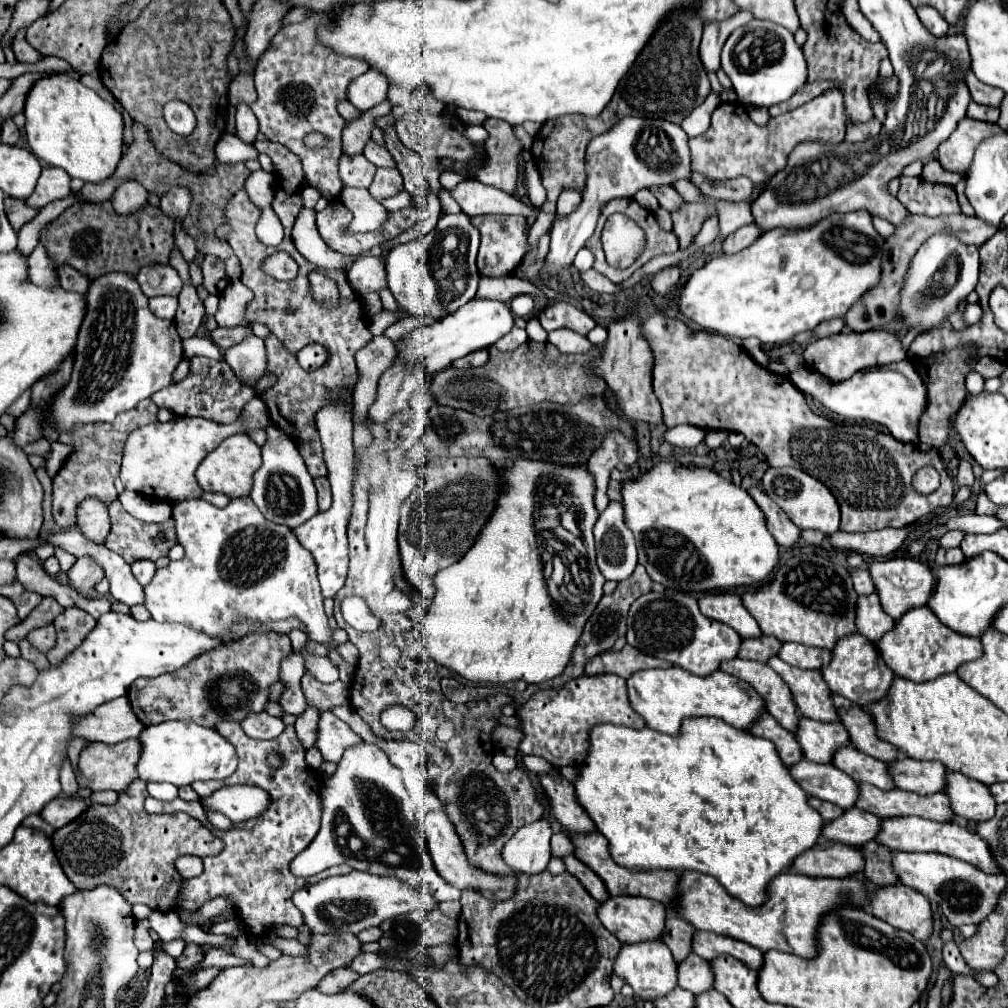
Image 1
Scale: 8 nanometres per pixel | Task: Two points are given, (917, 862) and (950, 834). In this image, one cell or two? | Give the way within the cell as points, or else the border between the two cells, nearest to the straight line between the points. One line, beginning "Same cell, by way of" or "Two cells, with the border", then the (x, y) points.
Two cells, with the border (892, 852), (935, 852), (936, 854), (950, 855), (951, 857), (956, 857), (957, 859), (973, 863), (973, 865), (980, 867), (985, 873), (1000, 874)

